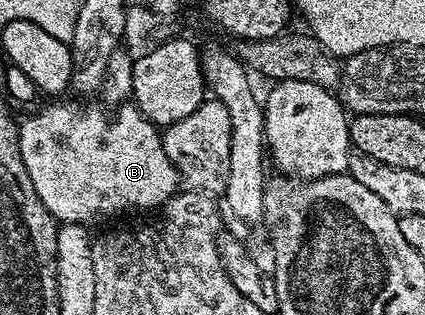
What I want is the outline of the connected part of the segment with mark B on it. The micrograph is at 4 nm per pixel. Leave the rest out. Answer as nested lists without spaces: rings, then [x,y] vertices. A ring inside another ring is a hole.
[[[50,102],[47,108],[40,109],[35,116],[30,116],[26,121],[21,121],[18,124],[18,145],[20,146],[20,158],[28,170],[28,178],[32,178],[32,186],[36,190],[40,202],[44,202],[44,206],[53,214],[55,220],[62,224],[89,225],[90,220],[96,219],[97,216],[118,216],[121,212],[134,212],[137,208],[154,208],[153,210],[158,210],[171,196],[179,191],[180,177],[168,156],[164,154],[162,132],[148,118],[144,118],[142,111],[134,107],[133,103],[127,102],[121,105],[115,111],[118,113],[115,114],[114,120],[109,120],[98,108],[90,108],[85,112],[78,104],[54,103],[58,102]]]

